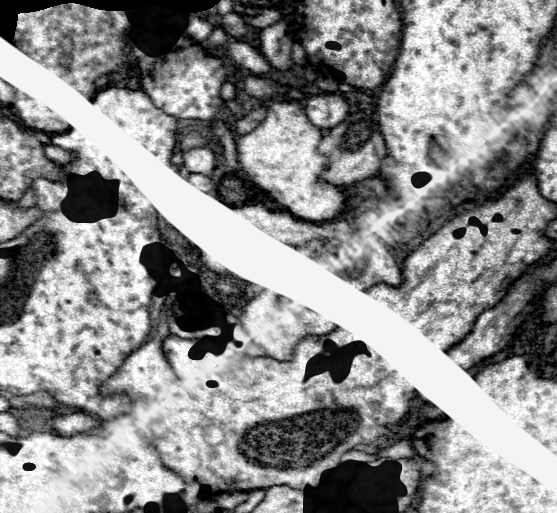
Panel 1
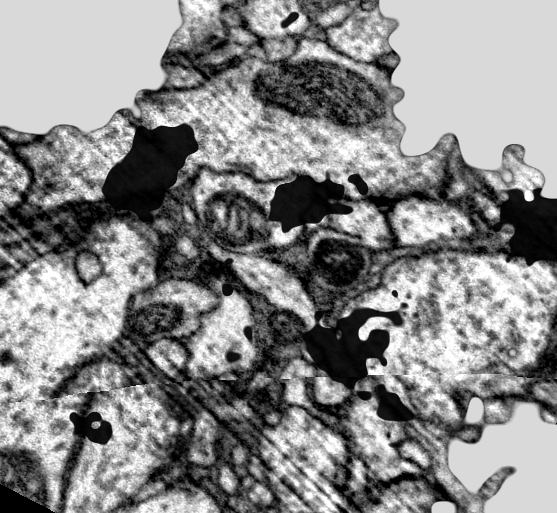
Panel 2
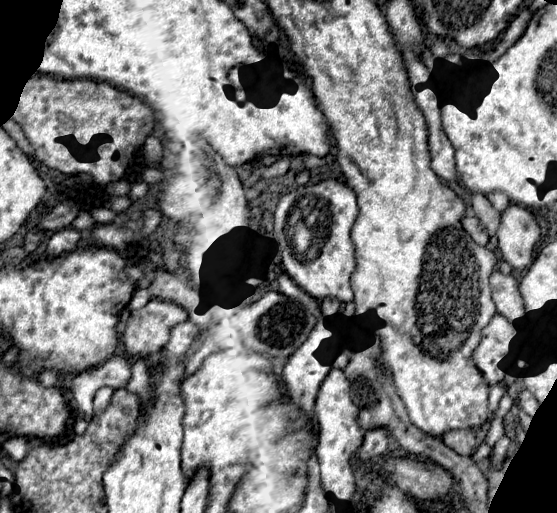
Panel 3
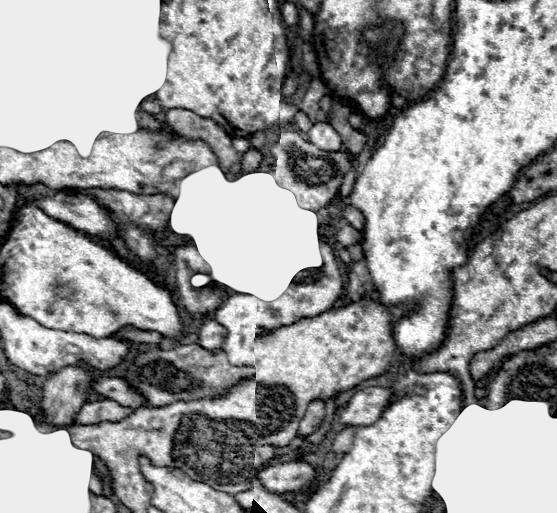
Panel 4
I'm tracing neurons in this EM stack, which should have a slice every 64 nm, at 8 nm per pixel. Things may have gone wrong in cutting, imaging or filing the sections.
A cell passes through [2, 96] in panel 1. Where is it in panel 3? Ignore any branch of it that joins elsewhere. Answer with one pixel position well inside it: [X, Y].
[18, 447]

